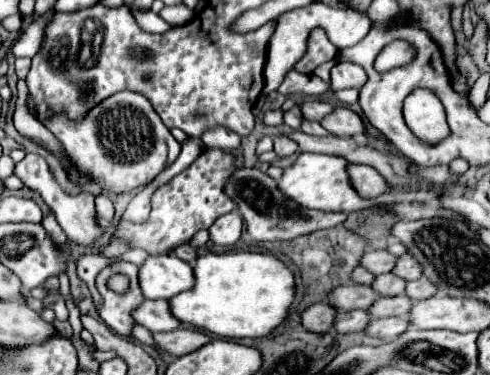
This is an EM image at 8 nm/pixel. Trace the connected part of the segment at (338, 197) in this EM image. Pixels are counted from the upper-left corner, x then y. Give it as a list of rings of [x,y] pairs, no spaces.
[[[301,153],[297,161],[287,167],[277,181],[279,191],[293,203],[297,203],[303,209],[321,209],[321,211],[341,211],[341,213],[351,213],[359,209],[369,209],[373,205],[400,203],[400,202],[430,202],[430,198],[435,198],[437,194],[433,191],[403,192],[398,194],[385,193],[374,199],[361,199],[355,189],[349,185],[347,177],[347,161],[343,157],[333,157],[333,155],[321,155],[321,153]]]

